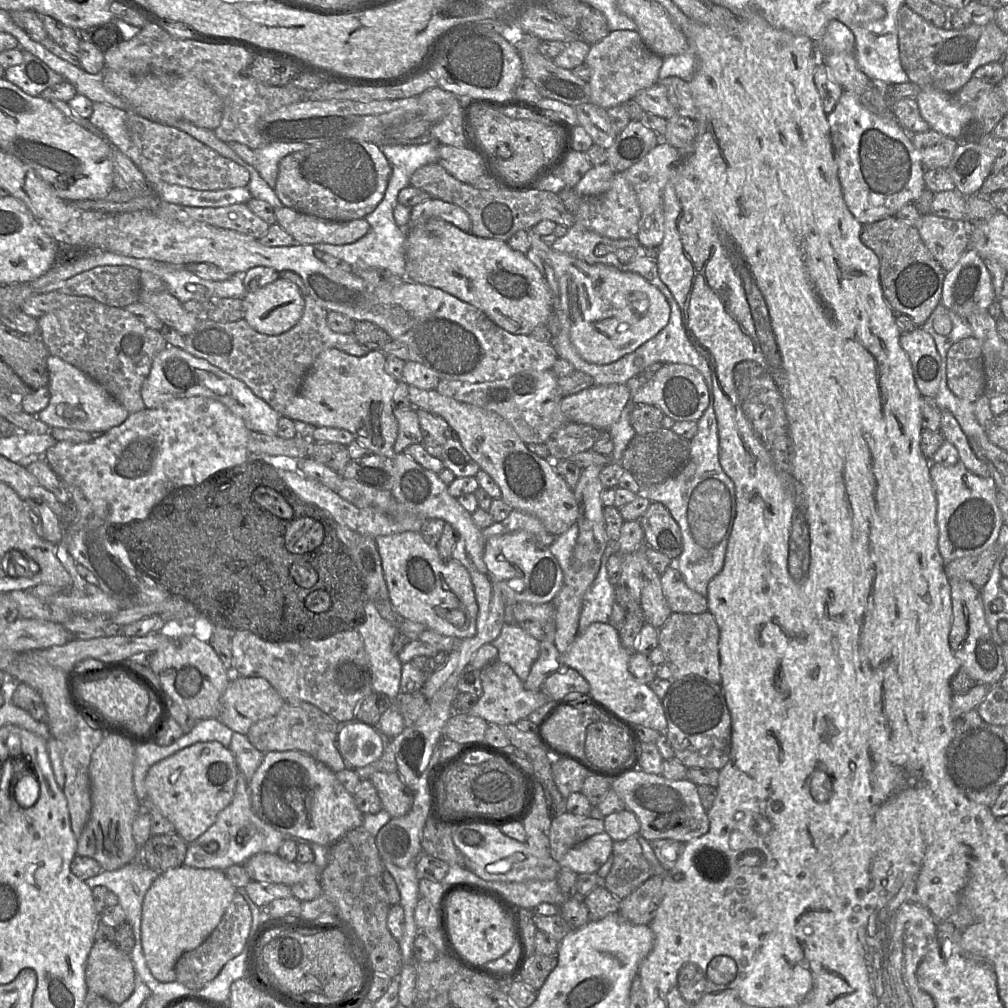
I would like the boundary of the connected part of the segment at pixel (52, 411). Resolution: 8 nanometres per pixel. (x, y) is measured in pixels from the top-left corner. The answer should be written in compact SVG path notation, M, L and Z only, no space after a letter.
M50 355L47 359L50 402L37 414L38 419L50 427L93 432L107 432L120 426L129 417L128 410L117 402L98 382L79 368Z

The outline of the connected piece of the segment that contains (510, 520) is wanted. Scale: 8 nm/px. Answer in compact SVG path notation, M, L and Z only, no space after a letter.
M512 510L512 512L502 521L494 522L489 527L482 530L484 540L495 536L516 531L524 530L530 532L546 547L549 547L557 536L549 533L539 519L524 513L520 510Z

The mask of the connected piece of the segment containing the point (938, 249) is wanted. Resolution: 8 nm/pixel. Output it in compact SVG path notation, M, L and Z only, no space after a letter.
M922 214L916 229L927 249L946 272L969 248L968 226L964 220Z

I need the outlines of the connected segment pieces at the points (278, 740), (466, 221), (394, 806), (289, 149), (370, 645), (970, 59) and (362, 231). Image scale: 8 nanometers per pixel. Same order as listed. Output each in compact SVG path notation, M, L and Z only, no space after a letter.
M286 702L280 711L269 718L254 723L247 737L263 753L271 751L301 751L326 765L334 773L345 769L337 748L340 723L308 702Z
M430 199L411 207L410 219L405 231L433 218L442 219L463 232L471 231L471 219L459 206L442 201Z
M375 772L369 780L373 783L381 800L382 809L392 818L406 815L412 805L412 793L408 790L398 772Z
M267 143L254 151L257 159L255 169L265 182L274 190L280 161L287 155L304 150L311 145L305 143Z
M368 600L366 602L365 612L366 620L359 626L357 632L363 640L365 651L370 661L372 669L372 687L374 691L386 694L393 701L400 693L402 668L402 663L391 650L391 643L398 631L393 624L381 617L372 601Z
M904 4L898 11L900 62L910 82L920 89L957 93L982 65L1001 60L1003 53L988 36L985 25L970 24L962 30L937 28Z
M286 206L275 209L275 217L277 224L298 244L351 244L365 236L370 229L365 218L351 221L329 221L300 213Z

